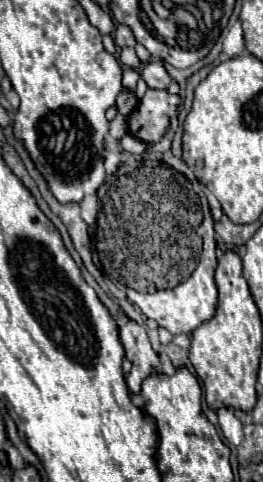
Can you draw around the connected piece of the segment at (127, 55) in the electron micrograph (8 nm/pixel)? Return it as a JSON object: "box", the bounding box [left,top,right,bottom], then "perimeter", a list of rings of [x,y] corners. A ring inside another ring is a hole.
{"box":[119,47,141,69],"perimeter":[[[123,47],[119,57],[121,57],[121,61],[123,61],[127,67],[131,67],[131,69],[137,69],[137,67],[139,67],[139,63],[141,63],[141,61],[139,61],[139,57],[135,55],[135,49],[133,49],[133,47]]]}

